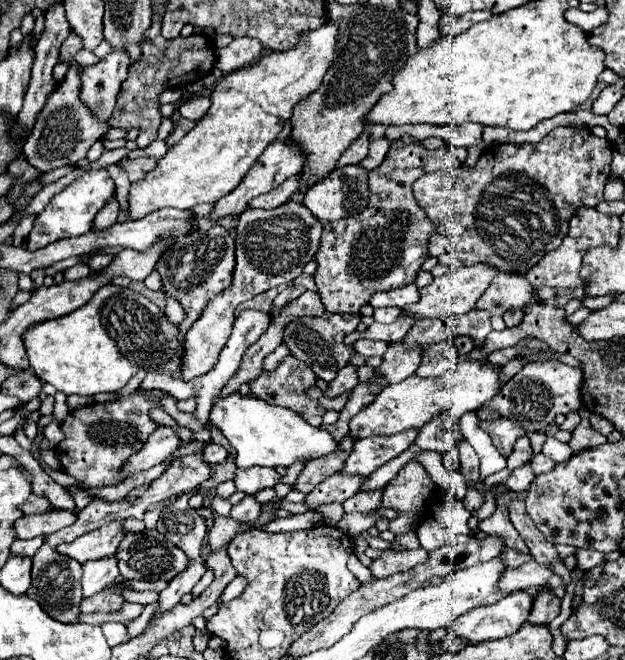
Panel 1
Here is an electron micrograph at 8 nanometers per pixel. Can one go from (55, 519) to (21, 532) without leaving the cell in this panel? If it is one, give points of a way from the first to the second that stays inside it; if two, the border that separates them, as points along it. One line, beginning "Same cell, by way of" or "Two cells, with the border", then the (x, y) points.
Same cell, by way of (38, 523)

